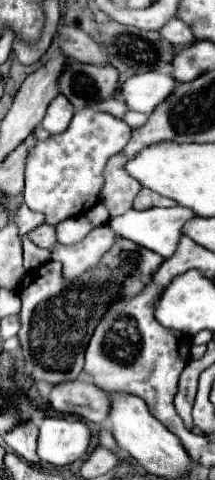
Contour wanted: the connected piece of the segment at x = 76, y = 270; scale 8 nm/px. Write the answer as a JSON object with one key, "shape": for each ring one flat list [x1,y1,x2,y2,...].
{"shape":[[97,226,93,228,81,242,77,244,55,244,51,250,51,258,63,264,63,274,67,278,77,278,77,274,83,274,89,266,95,266,101,254,109,250,113,244,113,232,111,228]]}

